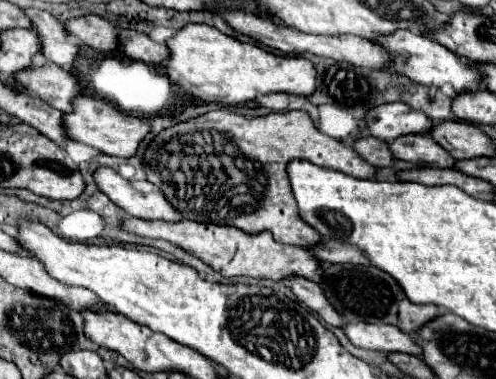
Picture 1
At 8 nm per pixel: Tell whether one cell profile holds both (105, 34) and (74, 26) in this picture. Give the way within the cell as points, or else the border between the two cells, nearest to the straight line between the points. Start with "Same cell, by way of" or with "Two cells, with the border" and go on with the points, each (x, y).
Same cell, by way of (89, 30)

